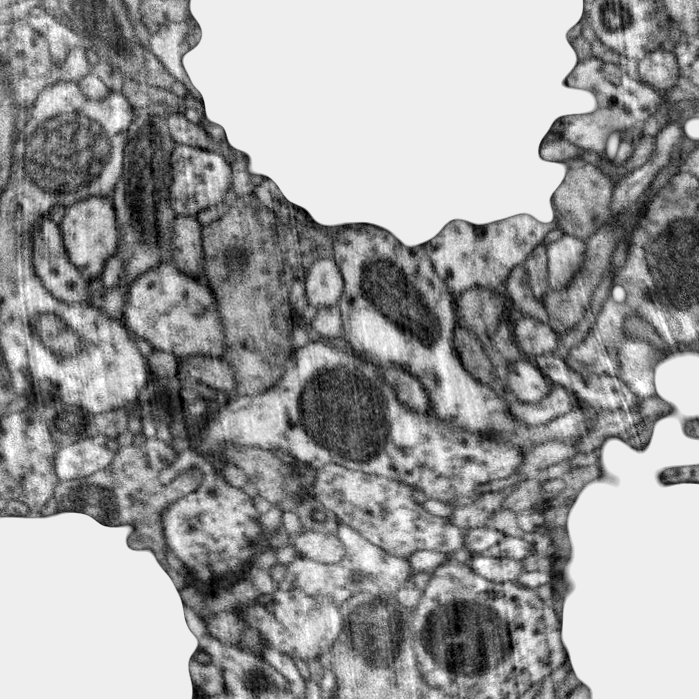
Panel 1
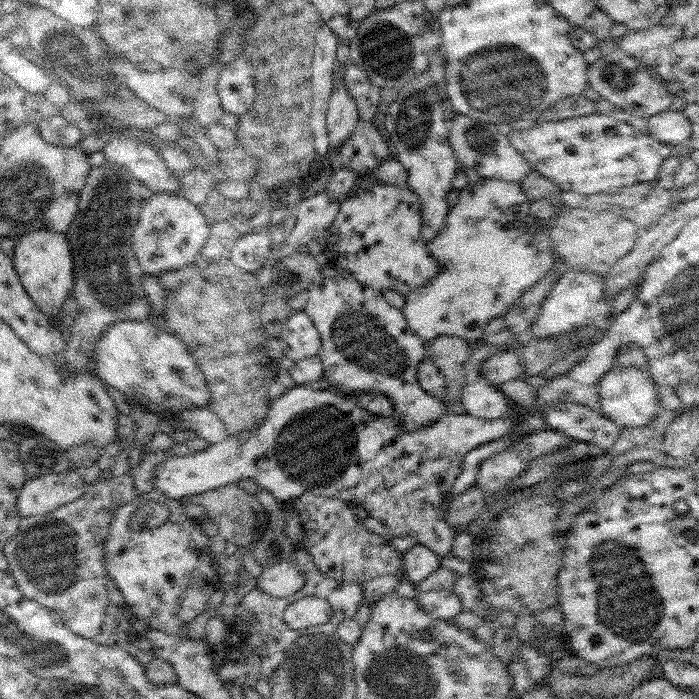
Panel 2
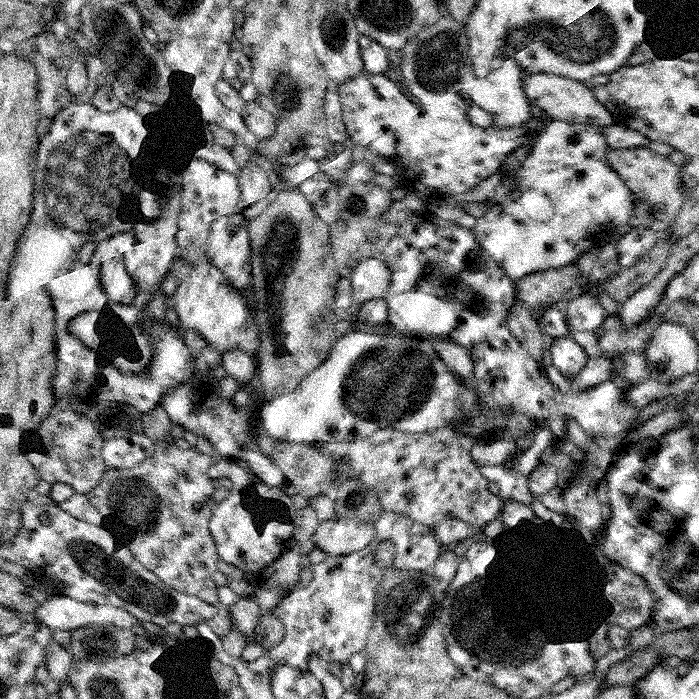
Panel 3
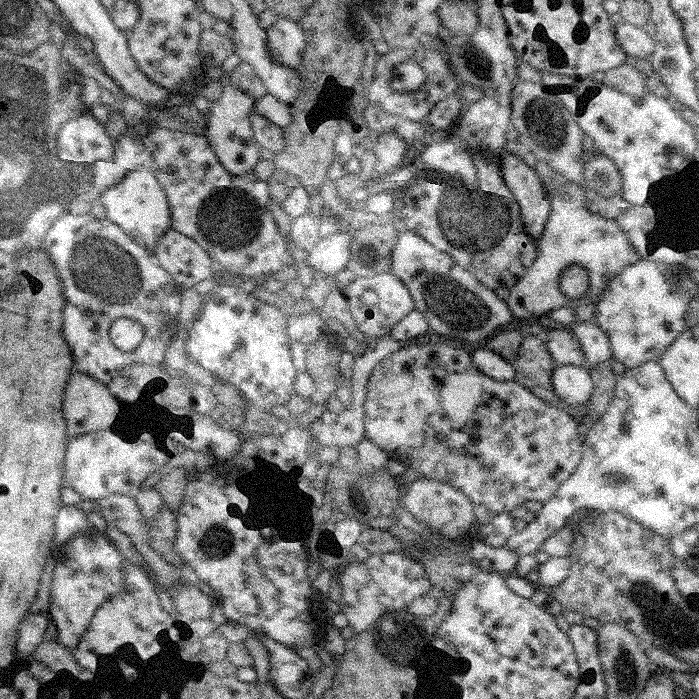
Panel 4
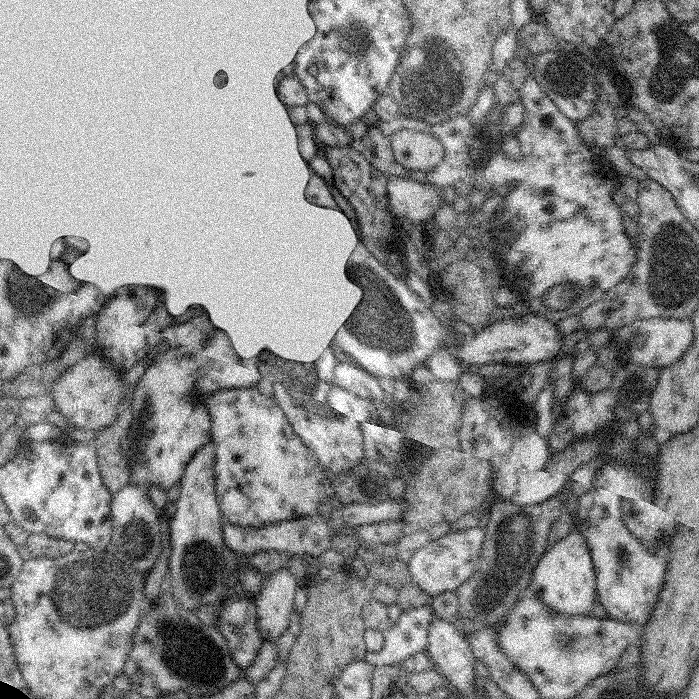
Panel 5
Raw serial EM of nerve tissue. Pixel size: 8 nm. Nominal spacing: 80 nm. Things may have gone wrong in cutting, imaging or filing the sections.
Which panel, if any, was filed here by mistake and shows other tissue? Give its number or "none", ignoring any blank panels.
none

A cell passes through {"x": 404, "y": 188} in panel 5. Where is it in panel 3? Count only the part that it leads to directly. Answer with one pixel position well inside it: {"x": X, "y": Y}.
{"x": 338, "y": 538}

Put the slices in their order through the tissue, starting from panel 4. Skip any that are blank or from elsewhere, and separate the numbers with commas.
4, 5, 2, 1, 3

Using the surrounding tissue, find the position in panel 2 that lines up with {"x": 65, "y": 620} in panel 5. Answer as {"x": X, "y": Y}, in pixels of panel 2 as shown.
{"x": 509, "y": 45}

